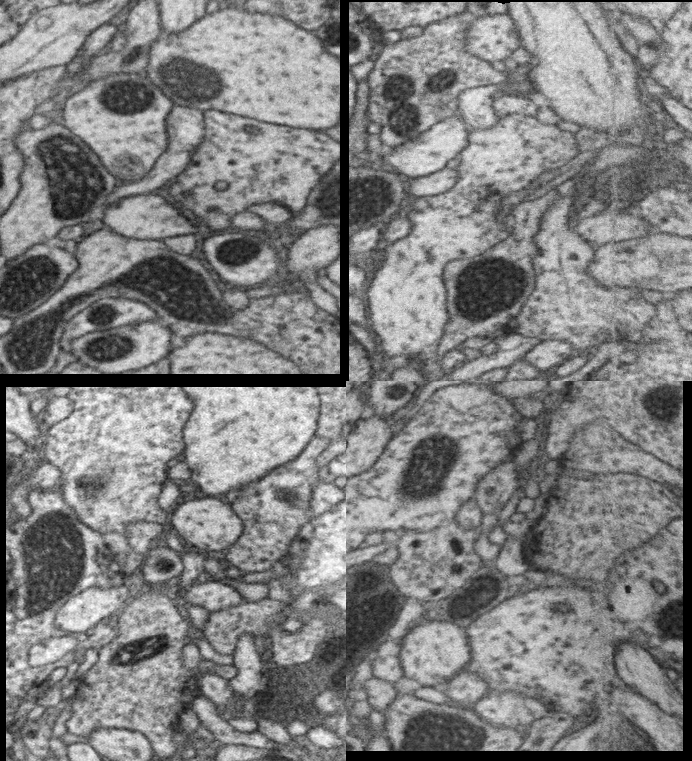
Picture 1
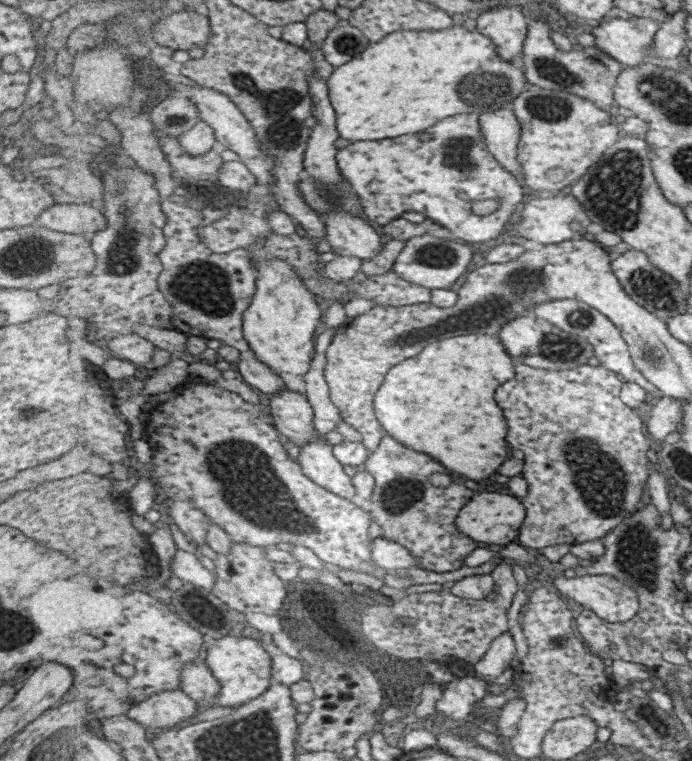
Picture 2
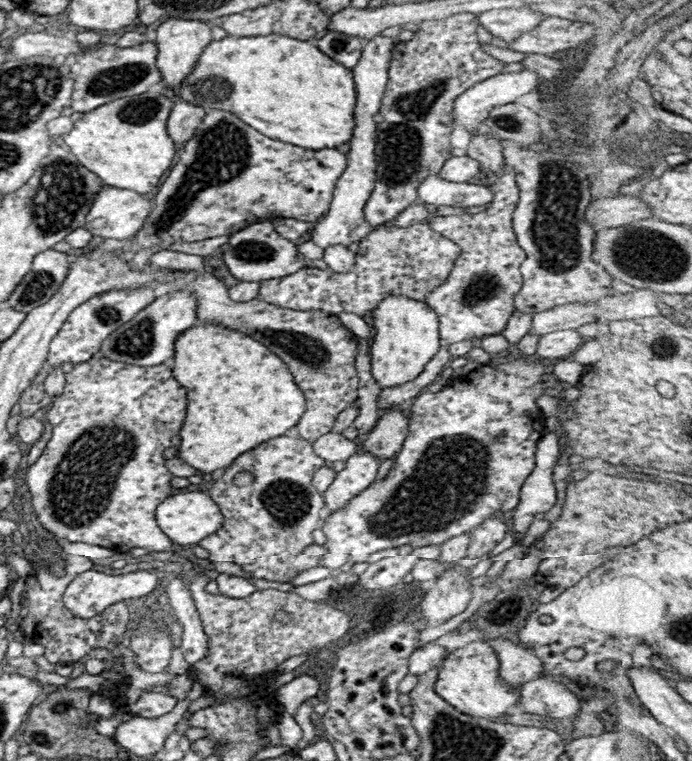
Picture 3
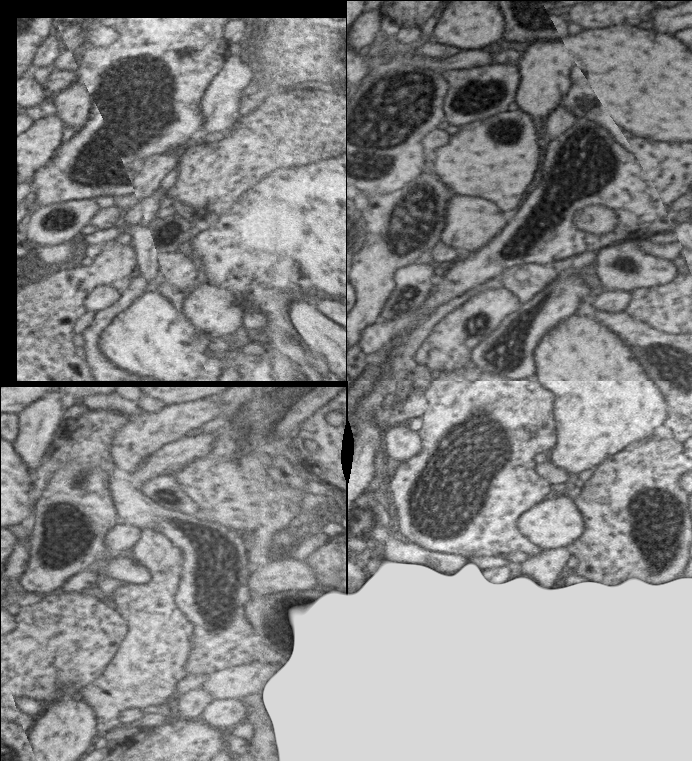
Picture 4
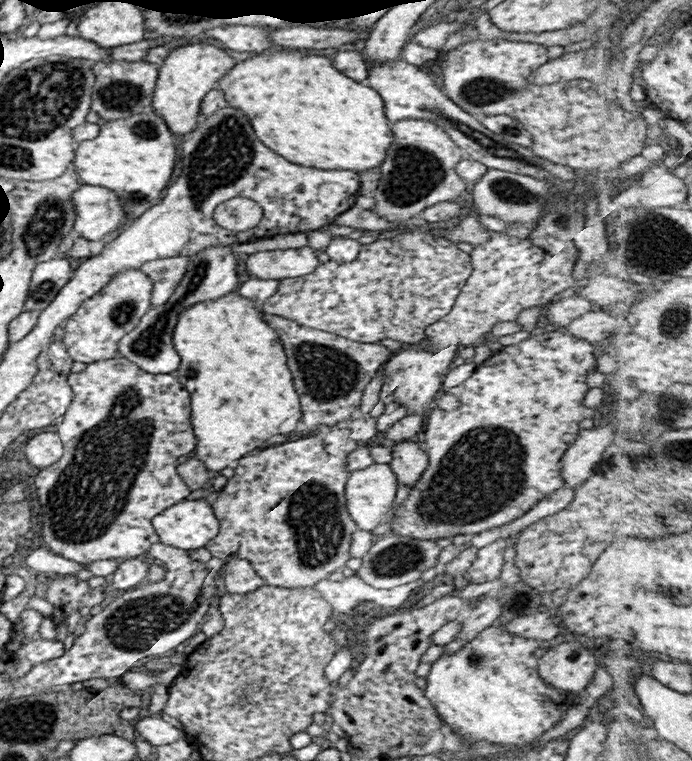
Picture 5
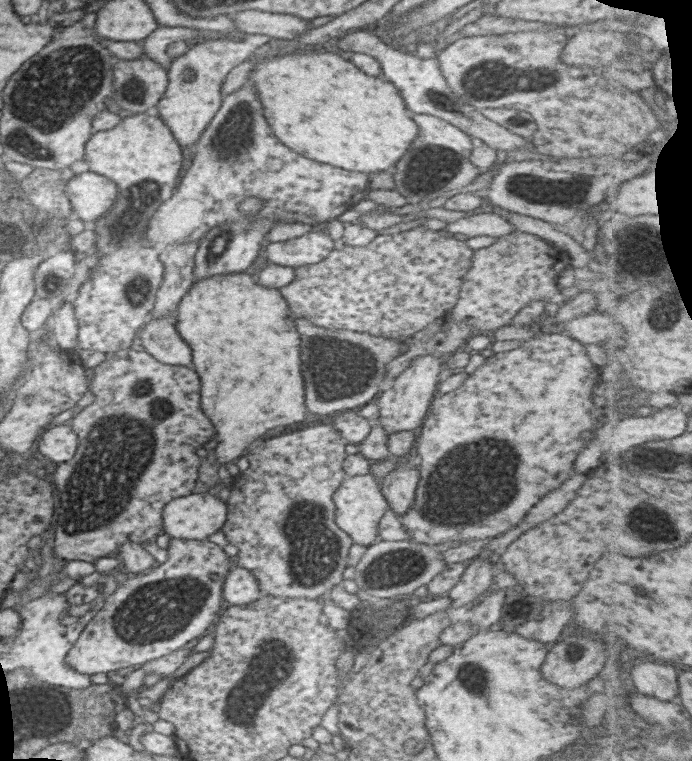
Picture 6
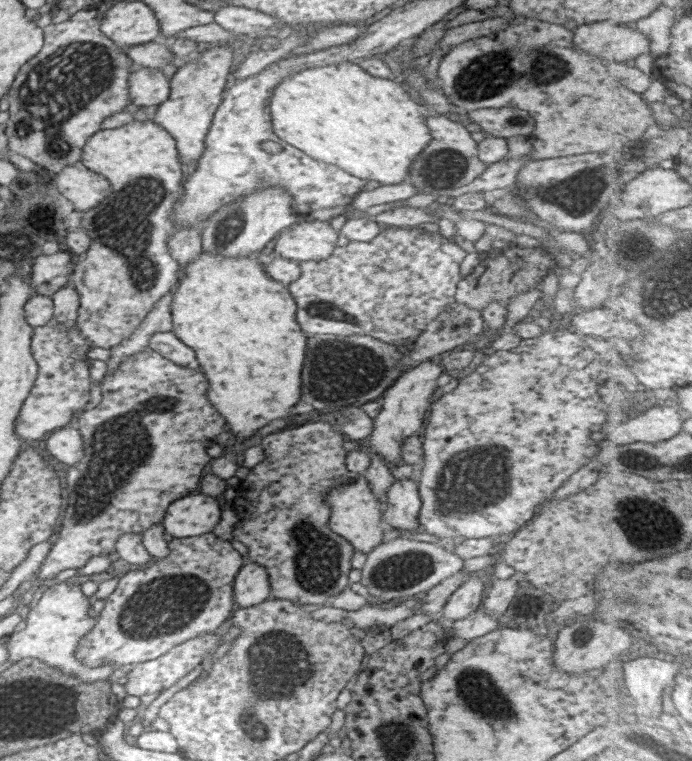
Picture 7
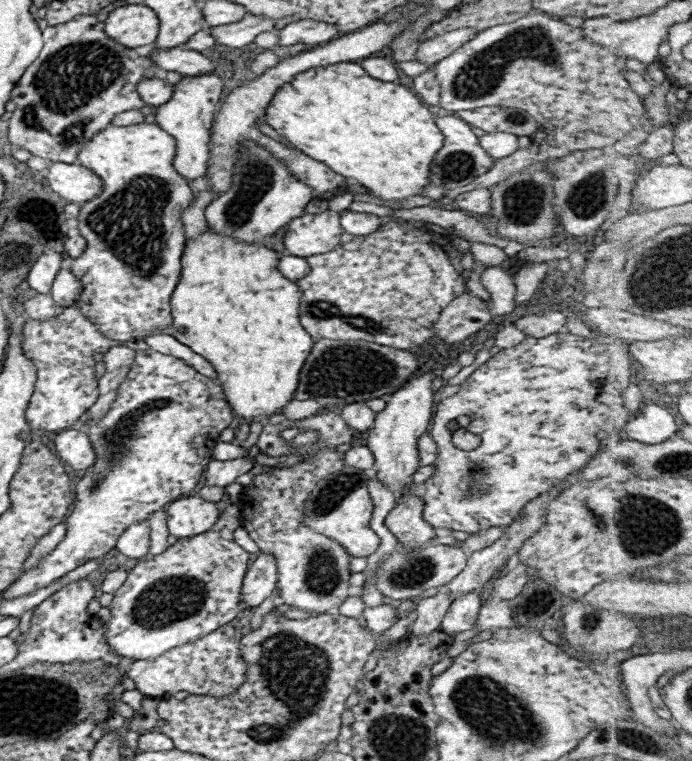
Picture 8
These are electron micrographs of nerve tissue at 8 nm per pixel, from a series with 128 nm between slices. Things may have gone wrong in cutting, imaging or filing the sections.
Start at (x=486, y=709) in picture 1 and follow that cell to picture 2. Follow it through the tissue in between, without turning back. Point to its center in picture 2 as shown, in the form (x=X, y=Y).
(x=164, y=710)

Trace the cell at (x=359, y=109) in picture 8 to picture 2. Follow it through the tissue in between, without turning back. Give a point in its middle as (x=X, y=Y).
(x=410, y=81)

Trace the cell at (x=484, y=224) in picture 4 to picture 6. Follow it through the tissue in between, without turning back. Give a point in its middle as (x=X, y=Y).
(x=91, y=195)

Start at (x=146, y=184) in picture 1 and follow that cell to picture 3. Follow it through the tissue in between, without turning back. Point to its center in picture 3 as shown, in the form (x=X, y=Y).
(x=184, y=117)

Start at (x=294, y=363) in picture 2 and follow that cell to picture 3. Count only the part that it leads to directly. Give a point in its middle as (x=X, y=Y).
(x=406, y=339)

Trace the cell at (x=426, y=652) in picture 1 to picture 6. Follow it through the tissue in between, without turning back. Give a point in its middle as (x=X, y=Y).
(x=487, y=708)

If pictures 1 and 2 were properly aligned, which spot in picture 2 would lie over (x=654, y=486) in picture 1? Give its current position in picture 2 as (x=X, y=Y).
(x=27, y=497)

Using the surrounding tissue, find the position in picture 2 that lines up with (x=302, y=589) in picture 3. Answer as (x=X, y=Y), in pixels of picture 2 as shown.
(x=399, y=589)

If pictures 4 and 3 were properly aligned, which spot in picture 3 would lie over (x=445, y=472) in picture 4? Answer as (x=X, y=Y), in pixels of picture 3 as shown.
(x=81, y=466)

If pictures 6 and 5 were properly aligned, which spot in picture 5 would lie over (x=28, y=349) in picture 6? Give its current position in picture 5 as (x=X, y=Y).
(x=19, y=357)

